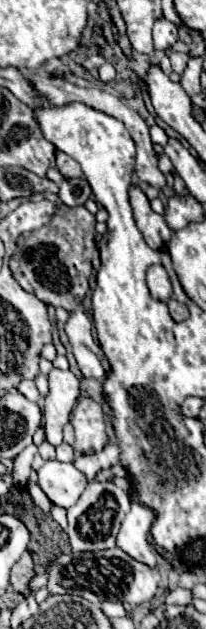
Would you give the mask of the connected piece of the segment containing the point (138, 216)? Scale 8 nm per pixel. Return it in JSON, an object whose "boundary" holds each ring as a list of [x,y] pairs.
{"boundary":[[[131,185],[131,187],[129,187],[129,201],[131,201],[131,207],[133,207],[135,223],[137,223],[139,231],[143,233],[145,241],[147,241],[153,249],[165,247],[165,245],[169,243],[173,231],[167,227],[163,215],[157,215],[157,213],[151,209],[147,195],[145,195],[137,185]]]}

